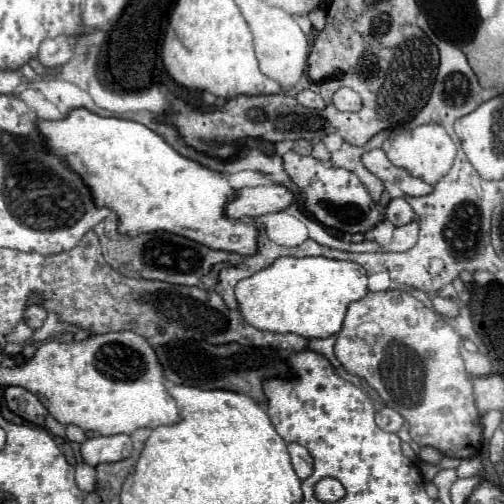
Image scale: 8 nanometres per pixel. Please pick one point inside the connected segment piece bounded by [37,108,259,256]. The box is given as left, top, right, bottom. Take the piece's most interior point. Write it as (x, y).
(143, 179)

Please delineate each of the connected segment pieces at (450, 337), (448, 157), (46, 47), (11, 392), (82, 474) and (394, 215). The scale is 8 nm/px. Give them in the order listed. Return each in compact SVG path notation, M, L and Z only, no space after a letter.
M405 290L369 292L347 310L335 342L335 356L349 374L357 374L379 392L387 406L395 408L409 424L409 434L419 446L433 446L451 458L469 458L481 448L481 424L473 400L473 382L461 358L461 336L437 312L427 310Z
M423 124L413 130L399 132L383 142L383 150L395 166L405 168L413 176L417 176L429 184L437 184L449 172L449 168L453 166L455 154L457 154L457 146L453 144L447 130L439 124Z
M65 36L43 40L39 46L39 62L47 68L63 66L65 62L71 60L71 56L73 56L73 46L67 42Z
M7 386L5 388L5 400L11 412L15 412L17 416L21 416L23 420L43 426L45 416L47 416L47 408L39 402L39 398L35 394L31 394L29 390L21 388L21 386Z
M77 464L75 470L75 482L81 488L81 492L93 492L95 490L95 468L89 464Z
M395 198L389 202L387 210L385 210L385 218L393 224L393 226L405 226L409 222L413 222L415 212L413 208L403 200L403 198Z

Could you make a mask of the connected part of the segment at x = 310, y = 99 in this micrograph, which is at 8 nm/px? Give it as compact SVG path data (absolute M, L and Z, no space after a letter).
M301 90L295 98L297 98L297 102L299 102L299 104L303 104L305 108L317 108L317 110L325 108L323 98L321 98L319 94L315 94L313 90Z

